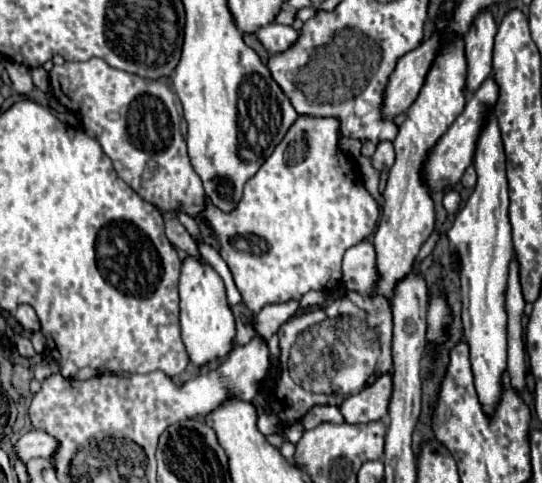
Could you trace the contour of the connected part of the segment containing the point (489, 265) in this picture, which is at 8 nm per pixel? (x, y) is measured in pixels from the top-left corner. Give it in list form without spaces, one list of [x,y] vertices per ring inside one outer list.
[[[495,115],[487,117],[487,125],[481,131],[477,141],[477,153],[473,167],[477,171],[477,185],[467,199],[465,207],[457,213],[453,227],[447,231],[448,240],[459,253],[461,261],[461,295],[463,295],[463,331],[465,341],[469,345],[469,363],[473,371],[475,391],[479,395],[479,403],[487,417],[493,417],[501,393],[503,393],[503,373],[507,369],[507,313],[505,313],[505,291],[507,291],[507,275],[509,261],[513,259],[513,243],[509,231],[509,195],[507,195],[507,179],[505,179],[505,151],[501,147],[501,133],[497,127]]]

